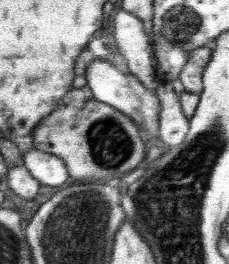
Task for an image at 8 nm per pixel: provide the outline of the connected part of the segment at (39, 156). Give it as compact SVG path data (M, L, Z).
M33 149L22 155L27 170L43 186L63 186L70 182L64 160L52 154Z

